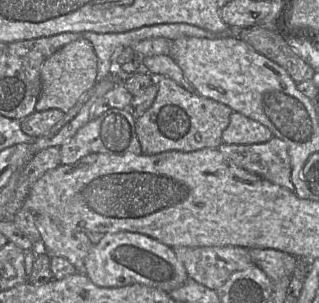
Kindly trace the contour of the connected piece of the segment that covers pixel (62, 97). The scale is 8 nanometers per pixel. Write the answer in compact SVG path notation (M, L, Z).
M84 39L72 41L50 57L41 67L41 93L35 111L59 109L68 112L97 82L97 56L92 44Z

